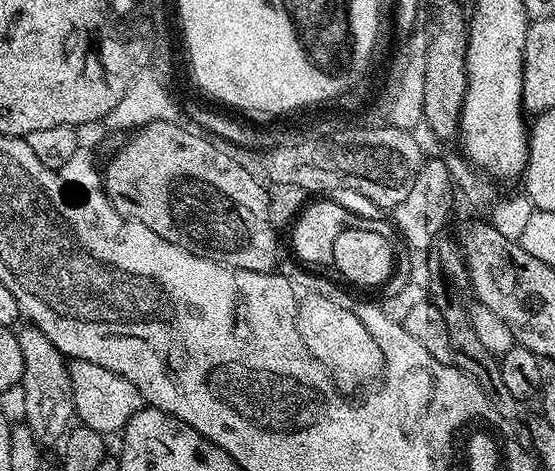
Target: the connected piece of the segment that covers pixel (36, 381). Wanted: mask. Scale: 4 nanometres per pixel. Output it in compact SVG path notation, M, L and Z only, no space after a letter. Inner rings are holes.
M29 323L17 330L20 355L24 355L24 369L20 384L24 387L24 424L32 431L38 444L43 447L57 446L65 438L75 420L72 379L67 358L40 331ZM71 420L71 421L70 421Z

